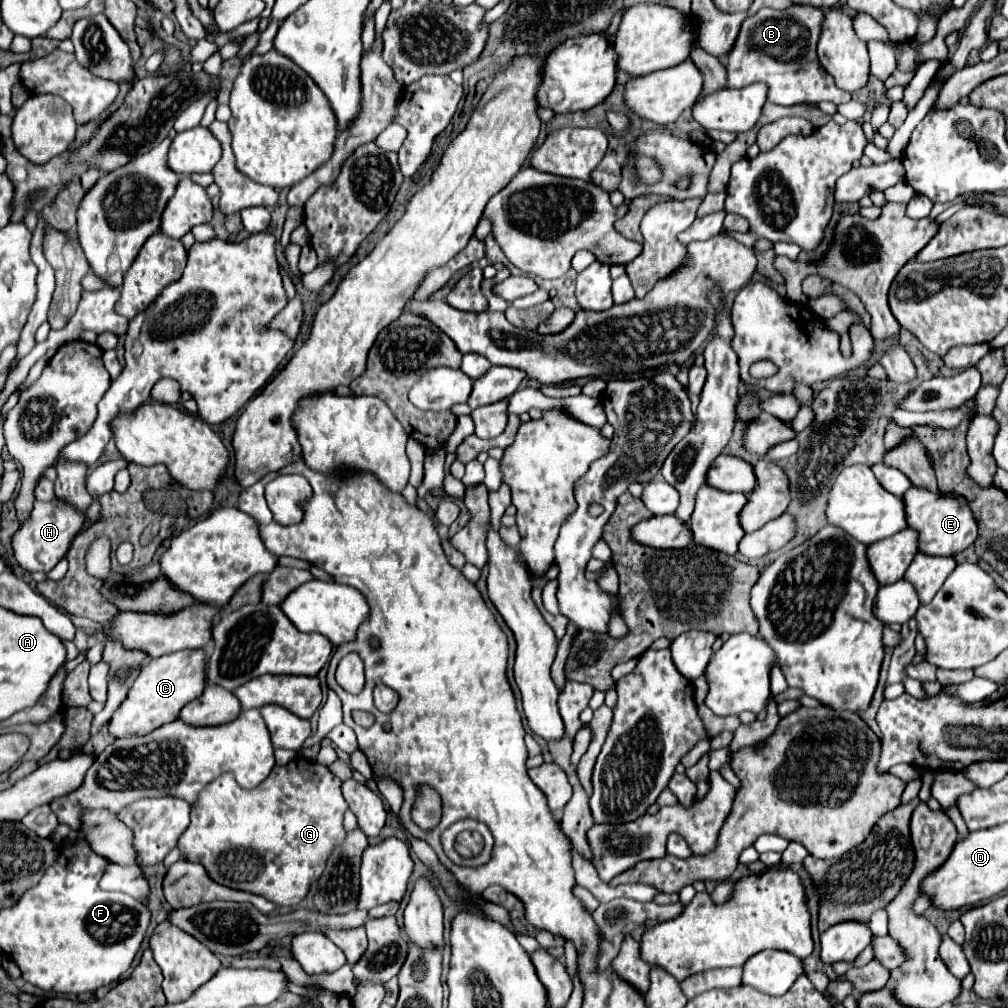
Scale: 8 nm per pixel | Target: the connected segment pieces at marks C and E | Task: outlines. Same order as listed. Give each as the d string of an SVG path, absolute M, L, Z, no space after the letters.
M203 649L179 651L171 655L163 655L151 659L135 679L133 687L129 689L127 699L119 705L109 721L111 737L131 737L131 735L147 735L153 729L169 723L171 719L179 717L179 711L193 699L197 699L205 689L205 663L207 655Z
M911 487L903 495L903 501L907 511L907 527L919 533L919 553L935 557L955 557L969 545L973 545L977 537L977 523L963 497L931 493L919 487Z

